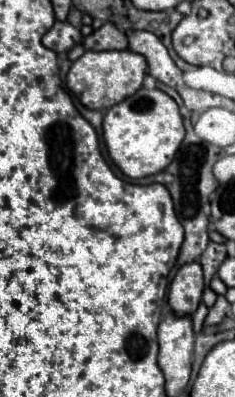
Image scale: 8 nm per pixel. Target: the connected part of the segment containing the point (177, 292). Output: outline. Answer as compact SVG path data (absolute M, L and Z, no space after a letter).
M199 263L181 267L169 287L169 305L177 317L193 315L203 297L203 271Z

